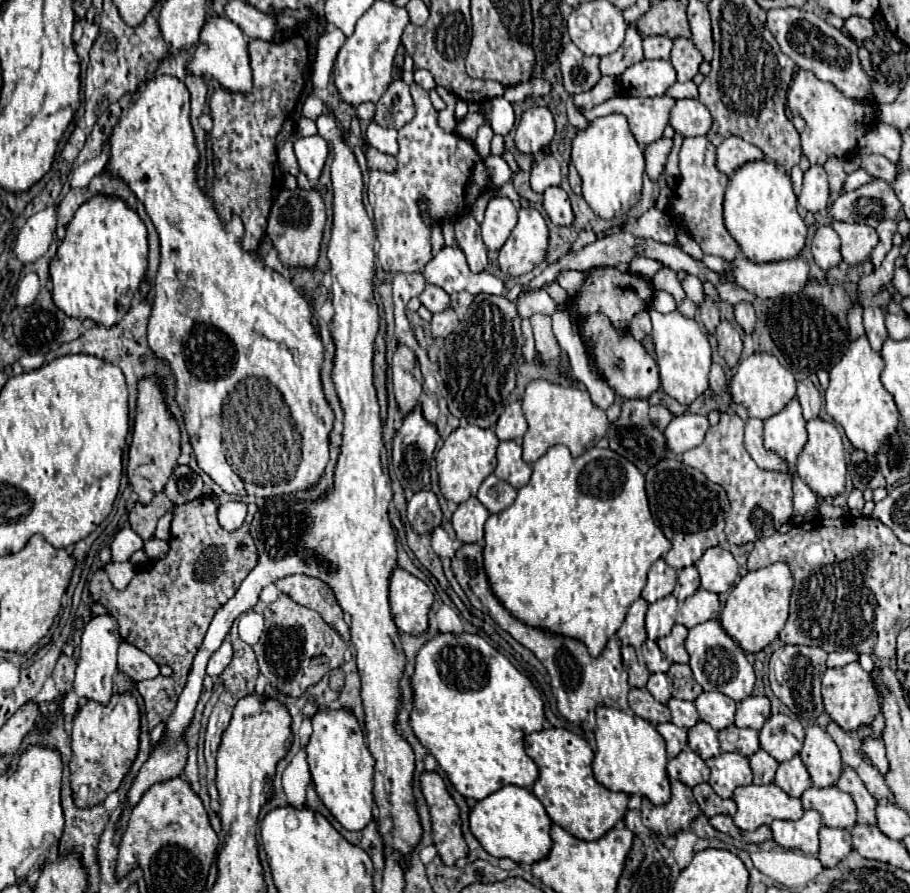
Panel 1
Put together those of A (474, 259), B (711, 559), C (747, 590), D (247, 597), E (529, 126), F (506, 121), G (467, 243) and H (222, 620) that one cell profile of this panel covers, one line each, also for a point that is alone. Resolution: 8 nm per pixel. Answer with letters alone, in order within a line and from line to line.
A G
B
C
D H
E
F

